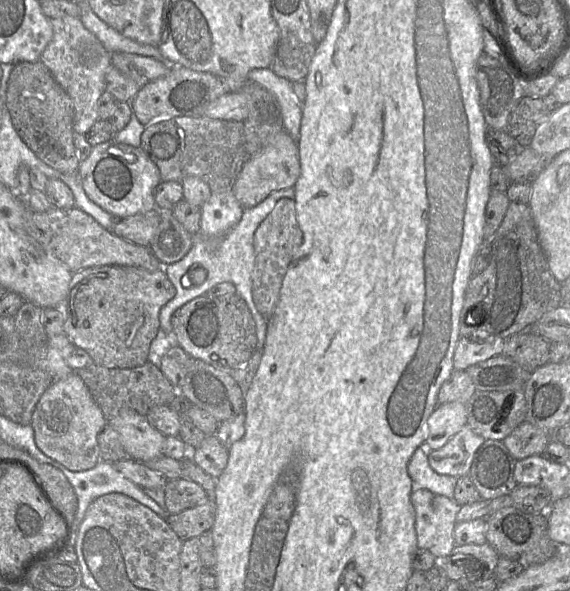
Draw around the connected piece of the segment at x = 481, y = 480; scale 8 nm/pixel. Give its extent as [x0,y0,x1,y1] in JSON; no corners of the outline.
[468,440,517,500]

